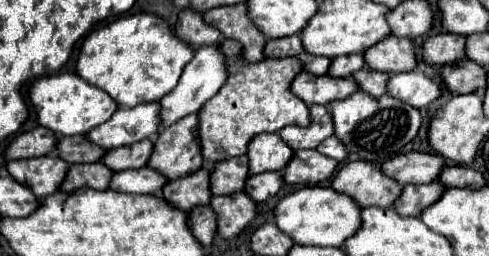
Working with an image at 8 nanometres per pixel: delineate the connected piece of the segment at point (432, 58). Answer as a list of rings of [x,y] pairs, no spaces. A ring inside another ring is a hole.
[[[436,34],[422,44],[422,60],[430,66],[444,66],[464,58],[464,36]]]

